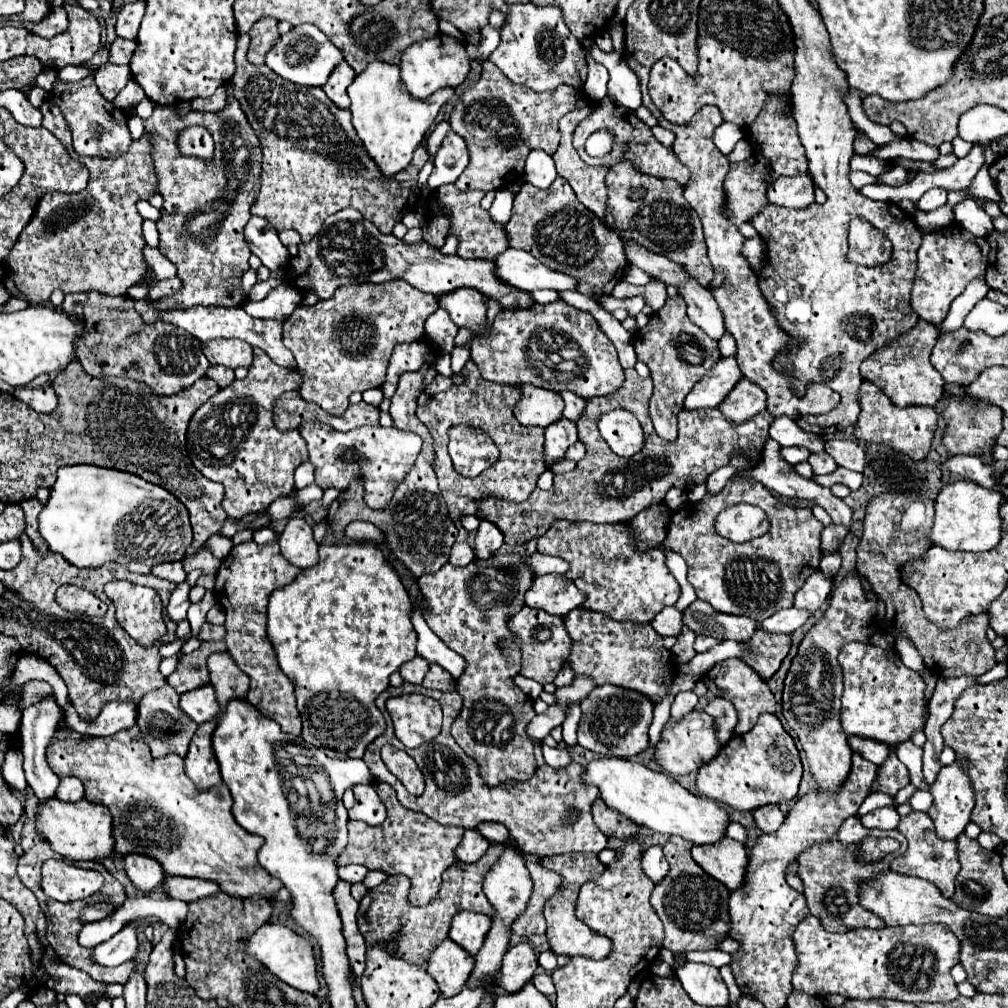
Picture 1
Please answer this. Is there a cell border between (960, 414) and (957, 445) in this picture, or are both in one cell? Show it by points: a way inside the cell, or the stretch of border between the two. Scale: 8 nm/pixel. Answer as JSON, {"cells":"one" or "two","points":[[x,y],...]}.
{"cells":"one","points":[[961,430]]}

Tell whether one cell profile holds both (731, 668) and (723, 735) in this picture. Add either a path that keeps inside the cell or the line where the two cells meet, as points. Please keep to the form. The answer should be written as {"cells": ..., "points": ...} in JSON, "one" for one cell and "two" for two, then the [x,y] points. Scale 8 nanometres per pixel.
{"cells":"two","points":[[713,696],[726,697],[726,699],[730,699],[730,701],[732,701],[732,703],[734,704],[738,718],[736,728],[733,732],[734,735]]}

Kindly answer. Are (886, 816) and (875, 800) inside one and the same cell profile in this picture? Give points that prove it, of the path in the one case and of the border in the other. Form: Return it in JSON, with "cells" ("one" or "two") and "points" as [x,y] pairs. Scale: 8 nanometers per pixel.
{"cells":"two","points":[[859,817],[864,817],[866,813],[870,813],[870,811],[874,811],[874,809],[880,809],[880,807],[892,807],[896,805]]}

